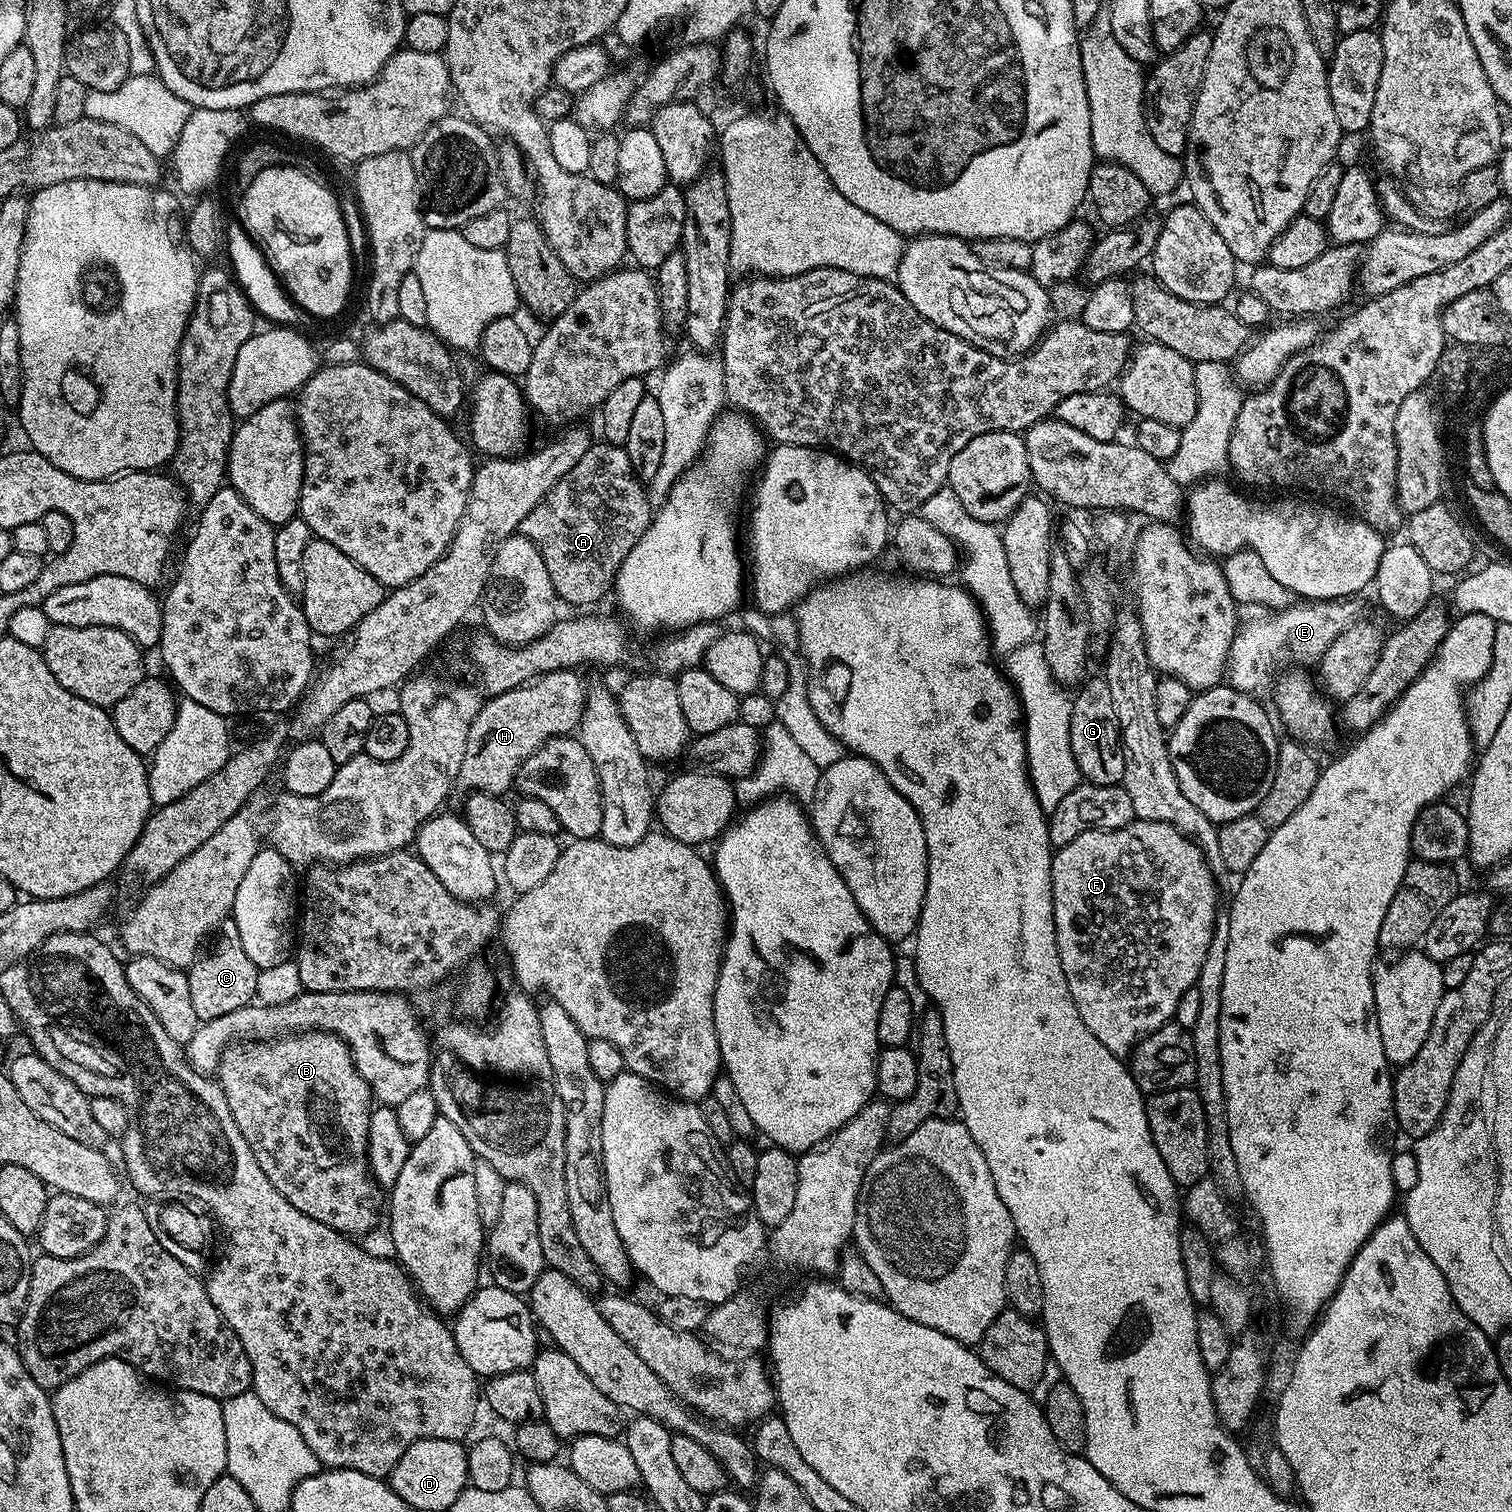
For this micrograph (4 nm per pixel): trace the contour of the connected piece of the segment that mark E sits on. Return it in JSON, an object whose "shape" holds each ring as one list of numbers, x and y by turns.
{"shape":[[1341,598,1339,600,1313,600,1311,602,1296,602,1287,608,1269,611,1266,618,1256,621,1244,622,1237,627,1236,637,1230,646,1228,655,1228,667,1226,669,1226,680,1233,688,1240,692,1247,692,1249,696,1263,697,1263,692,1273,687,1277,679,1279,664,1290,664,1286,666,1300,666,1296,664,1319,665,1323,660,1326,650,1330,650,1330,642,1342,634,1352,624,1356,623,1361,615,1357,601,1352,598]]}

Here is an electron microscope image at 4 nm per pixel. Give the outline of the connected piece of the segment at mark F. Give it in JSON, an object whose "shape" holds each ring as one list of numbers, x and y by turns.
{"shape":[[1135,819,1121,828,1095,828,1089,832,1078,834,1074,842,1062,846,1052,858,1052,909,1054,910,1054,926,1058,954,1062,962,1062,970,1066,974,1066,986,1070,986,1070,998,1074,998,1074,1006,1078,1006,1078,1014,1082,1022,1090,1029,1090,1034,1121,1058,1127,1057,1132,1049,1144,1037,1175,1017,1178,998,1196,986,1196,979,1202,970,1202,961,1206,958,1206,950,1210,948,1210,938,1216,925,1216,880,1208,861,1205,860,1200,847,1188,836,1183,836,1174,826,1166,822]]}

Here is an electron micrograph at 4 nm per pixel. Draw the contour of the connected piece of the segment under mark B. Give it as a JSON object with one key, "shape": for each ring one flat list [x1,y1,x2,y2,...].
{"shape":[[297,1032,279,1037,274,1040,261,1040,259,1042,236,1042,224,1049,220,1056,220,1064,215,1070,218,1083,224,1097,226,1106,230,1106,230,1114,234,1114,234,1122,238,1122,238,1130,242,1130,242,1138,246,1138,246,1146,254,1150,254,1158,258,1158,258,1166,262,1166,262,1174,270,1178,274,1190,290,1202,302,1214,322,1222,326,1226,333,1228,335,1232,343,1232,349,1238,361,1238,376,1224,376,1219,380,1216,380,1195,381,1189,375,1180,368,1166,368,1131,370,1130,370,1118,374,1107,374,1097,372,1091,368,1089,368,1084,360,1077,358,1070,352,1061,352,1052,348,1049,348,1043,333,1032]]}

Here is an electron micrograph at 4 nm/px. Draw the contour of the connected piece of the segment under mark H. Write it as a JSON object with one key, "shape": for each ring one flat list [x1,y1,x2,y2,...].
{"shape":[[563,668,545,676,537,676,526,684,519,684,514,690,506,690,485,699,466,737,466,754,462,754,459,787,503,797,504,791,515,785,522,762,526,762,534,750,555,736,575,733,580,726,586,695,586,683,578,673]]}

